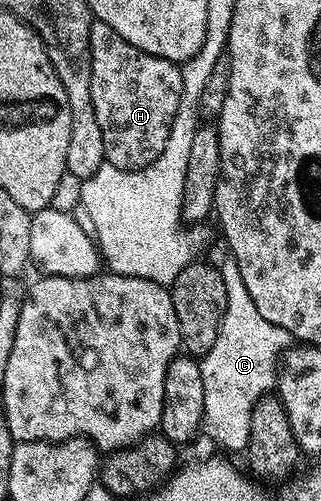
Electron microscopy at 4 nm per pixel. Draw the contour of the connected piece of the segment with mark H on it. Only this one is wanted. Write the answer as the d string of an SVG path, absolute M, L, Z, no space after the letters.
M95 20L92 30L88 30L88 46L92 58L92 110L96 110L96 123L104 137L106 163L125 172L146 168L164 154L176 110L182 105L182 69L170 60L136 50L136 46L124 42L108 22Z

